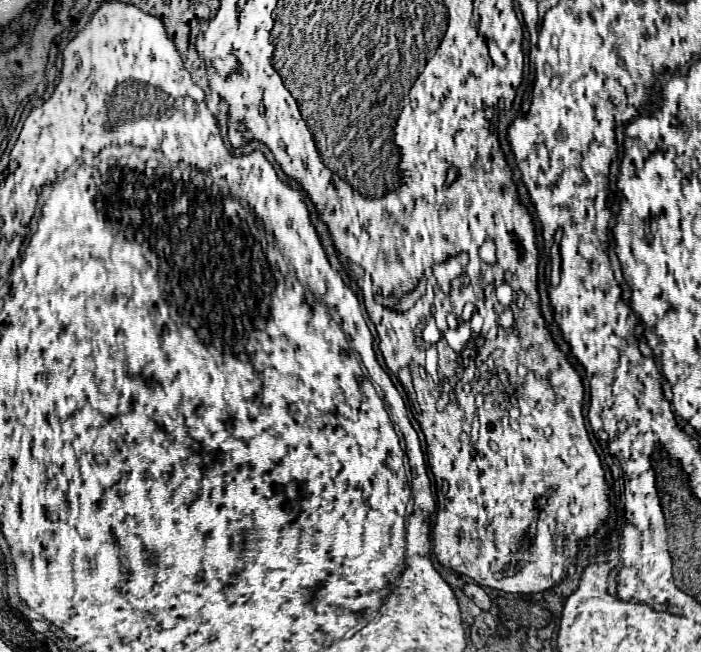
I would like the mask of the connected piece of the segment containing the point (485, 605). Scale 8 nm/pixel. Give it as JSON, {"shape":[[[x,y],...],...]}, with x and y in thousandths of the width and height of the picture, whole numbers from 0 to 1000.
{"shape":[[[669,893],[669,896],[660,899],[660,908],[663,908],[686,936],[698,936],[698,933],[700,933],[700,917],[695,914],[695,908],[692,908],[683,896]]]}

